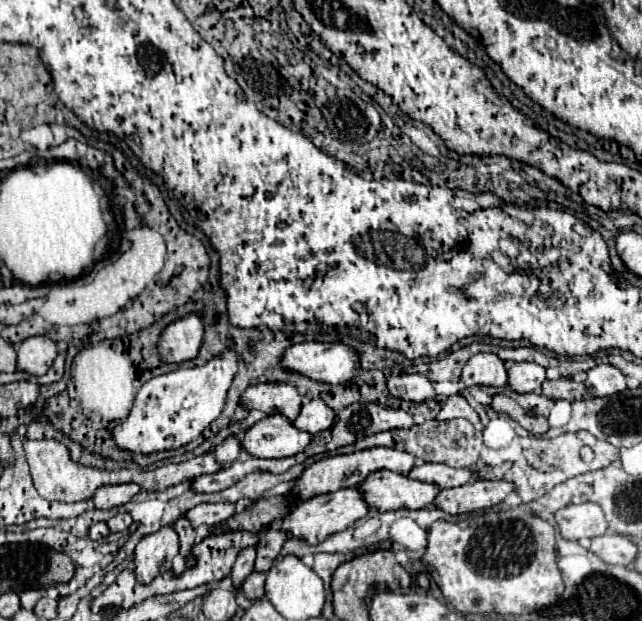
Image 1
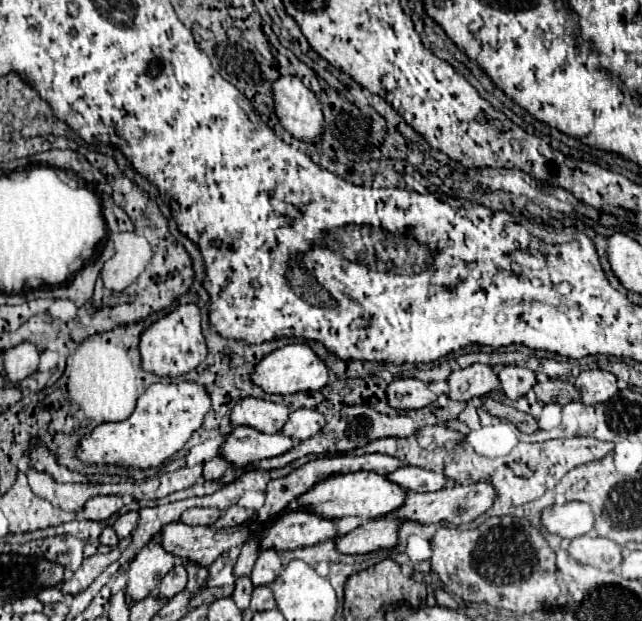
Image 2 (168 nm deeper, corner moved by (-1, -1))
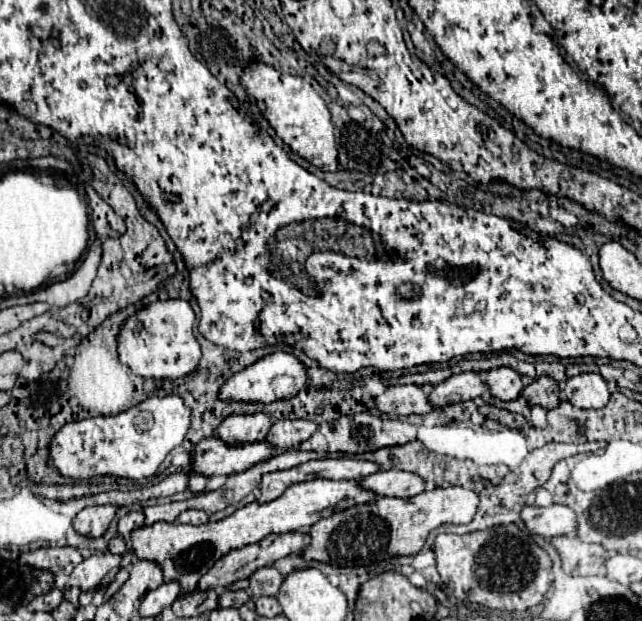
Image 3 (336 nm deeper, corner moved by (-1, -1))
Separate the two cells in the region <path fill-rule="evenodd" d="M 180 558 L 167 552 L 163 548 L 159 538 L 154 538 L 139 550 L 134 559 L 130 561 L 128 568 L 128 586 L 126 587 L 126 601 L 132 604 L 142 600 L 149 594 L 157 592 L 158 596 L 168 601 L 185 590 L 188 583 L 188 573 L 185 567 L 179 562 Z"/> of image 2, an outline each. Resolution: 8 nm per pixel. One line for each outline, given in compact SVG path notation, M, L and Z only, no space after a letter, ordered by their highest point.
M154 538L139 550L128 568L126 601L132 604L157 592L161 580L173 570L180 558L167 552L159 538Z
M180 562L161 580L157 594L168 601L185 590L188 583L188 573Z

